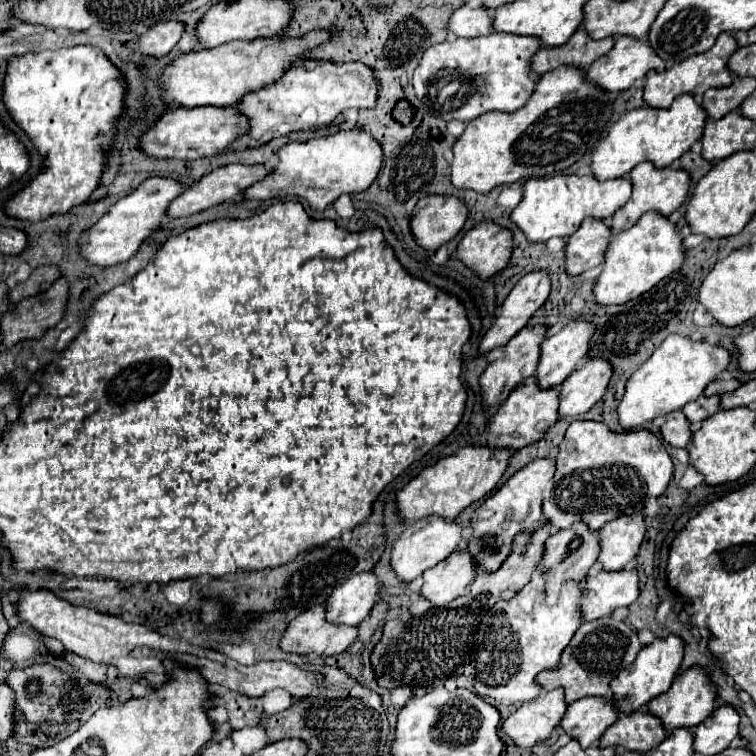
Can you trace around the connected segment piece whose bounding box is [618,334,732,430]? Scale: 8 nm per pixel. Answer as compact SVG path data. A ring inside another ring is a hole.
M670 334L654 354L630 376L626 382L626 394L618 406L618 418L624 430L632 430L644 422L654 420L660 414L684 408L696 400L710 380L716 380L732 362L732 354L706 340L692 340L682 334Z

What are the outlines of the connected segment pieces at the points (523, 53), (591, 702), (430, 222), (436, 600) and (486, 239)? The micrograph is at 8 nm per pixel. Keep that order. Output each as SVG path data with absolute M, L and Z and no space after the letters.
M492 32L482 38L454 38L430 46L414 72L414 92L428 106L428 110L442 120L474 120L484 112L500 110L514 112L522 108L534 92L536 80L532 76L532 56L538 50L538 38L518 38L518 34Z
M582 698L572 702L562 718L562 728L578 738L582 748L598 744L604 730L618 720L618 710L614 710L614 702L604 698Z
M432 194L418 200L410 222L412 234L422 248L438 250L462 230L466 216L466 204L456 196Z
M452 552L432 570L424 572L422 594L436 606L446 606L454 598L466 594L470 582L476 578L478 566L470 552Z
M490 220L478 222L458 244L458 258L482 278L490 278L506 268L510 254L512 232Z

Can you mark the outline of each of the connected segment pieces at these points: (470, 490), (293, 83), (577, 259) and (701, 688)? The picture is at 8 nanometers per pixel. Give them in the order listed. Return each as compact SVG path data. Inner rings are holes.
M464 446L456 454L438 460L434 466L424 468L416 478L412 478L398 494L396 504L398 512L408 522L438 514L444 518L456 518L472 502L482 500L490 494L500 482L502 474L508 468L512 452L508 448L490 448L490 446Z
M316 62L314 68L288 68L276 84L244 96L238 104L238 110L250 120L248 136L264 144L272 138L286 136L288 132L326 126L348 108L374 108L378 100L378 88L380 86L374 70L366 68L362 62Z
M586 218L582 226L568 238L566 270L568 274L582 274L602 262L606 246L610 246L612 230L604 220Z
M680 674L676 676L666 694L660 694L658 698L648 702L648 710L662 718L666 730L674 730L680 726L694 728L714 712L714 706L716 706L716 686L708 674Z

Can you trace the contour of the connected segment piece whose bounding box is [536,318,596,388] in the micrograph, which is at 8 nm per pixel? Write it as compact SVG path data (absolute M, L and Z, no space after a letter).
M576 318L570 320L558 334L548 336L546 342L542 342L536 376L542 388L560 386L586 360L594 326L596 324L586 318Z

